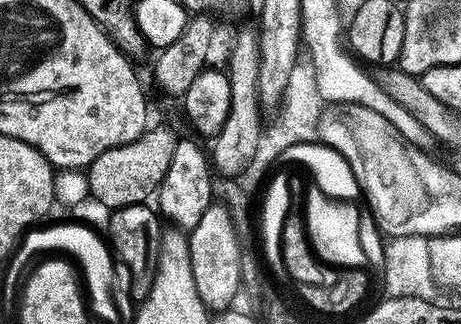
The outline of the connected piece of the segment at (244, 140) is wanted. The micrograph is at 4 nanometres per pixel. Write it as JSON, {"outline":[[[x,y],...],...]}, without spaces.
{"outline":[[[244,31],[236,39],[232,52],[228,55],[226,74],[230,81],[230,113],[226,113],[226,125],[211,140],[210,162],[217,176],[235,179],[240,176],[254,157],[254,149],[262,136],[260,129],[259,106],[260,94],[258,93],[258,65],[260,64],[260,40],[257,32]]]}

